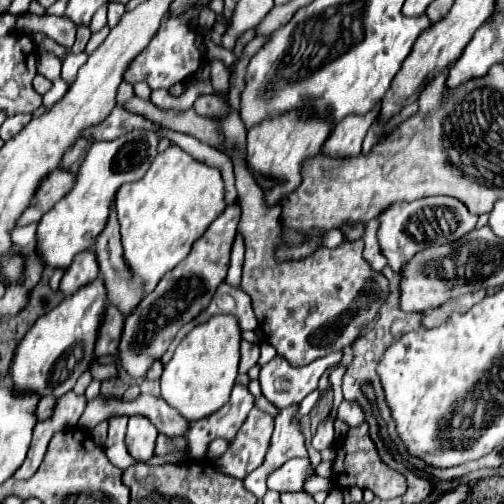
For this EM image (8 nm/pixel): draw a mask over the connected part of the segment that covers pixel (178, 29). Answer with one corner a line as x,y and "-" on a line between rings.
166,17
158,33
150,41
150,45
126,69
124,81
132,85
138,81
146,81
152,89
168,89
170,85
194,75
200,63
202,63
202,55
194,45
194,27
184,25
178,17

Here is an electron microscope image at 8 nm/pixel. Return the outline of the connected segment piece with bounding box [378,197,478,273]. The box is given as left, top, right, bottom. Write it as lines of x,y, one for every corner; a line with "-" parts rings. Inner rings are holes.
424,197
412,203
394,203
380,215
378,241
388,265
400,273
410,255
422,251
422,247
436,247
442,243
452,243
476,227
478,217
468,211
468,207
454,197

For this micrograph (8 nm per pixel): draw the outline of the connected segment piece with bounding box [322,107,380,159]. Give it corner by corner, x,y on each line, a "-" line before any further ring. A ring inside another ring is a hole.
376,107
368,115
348,115
340,123
336,123
330,137
326,139
326,143
322,147
322,153
326,153
332,159
340,159
340,157
348,159
348,157
360,155
364,135
370,129
370,125
374,123
378,111
380,111
380,107

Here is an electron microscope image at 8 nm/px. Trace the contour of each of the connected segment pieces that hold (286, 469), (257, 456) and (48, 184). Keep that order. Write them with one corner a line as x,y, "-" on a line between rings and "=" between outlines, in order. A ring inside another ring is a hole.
290,459
278,471
270,473
268,489
274,491
302,491
302,483
310,473
310,463
302,459
=
254,407
238,431
234,443
216,461
222,473
242,479
246,473
262,465
266,457
266,447
270,445
270,435
274,431
274,417
=
64,169
52,171
40,183
34,201
22,213
22,217
18,219
18,225
28,225
28,223
34,223
34,221
40,221
40,217
46,211
50,211
66,193
70,193
70,187
74,187
74,179
76,179
76,173
70,173
70,171
64,171

